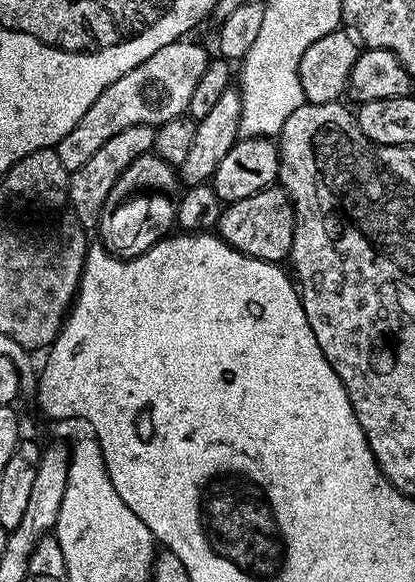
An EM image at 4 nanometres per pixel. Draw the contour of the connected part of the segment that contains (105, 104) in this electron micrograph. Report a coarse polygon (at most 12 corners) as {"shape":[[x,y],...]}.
{"shape":[[192,39],[109,83],[54,146],[69,171],[125,127],[187,113],[209,60]]}

